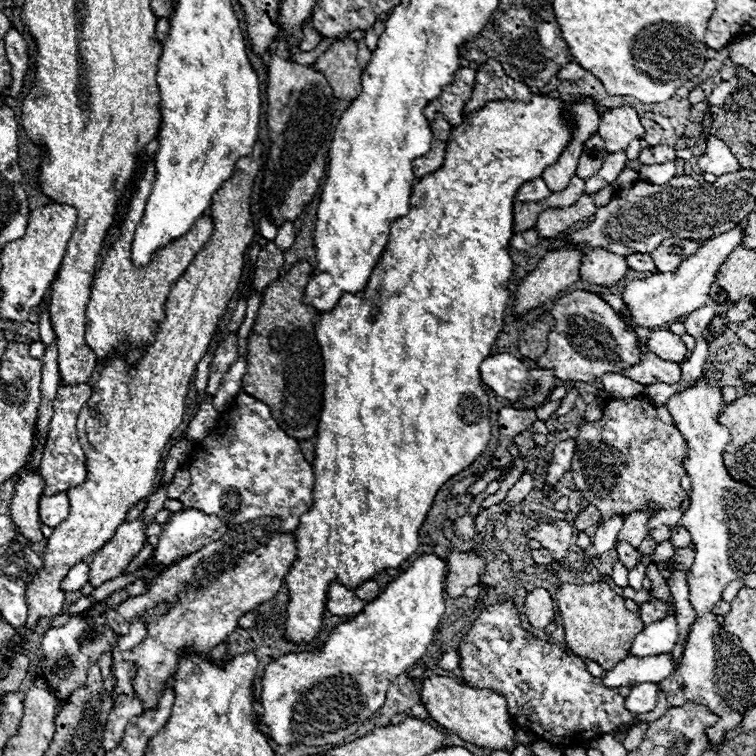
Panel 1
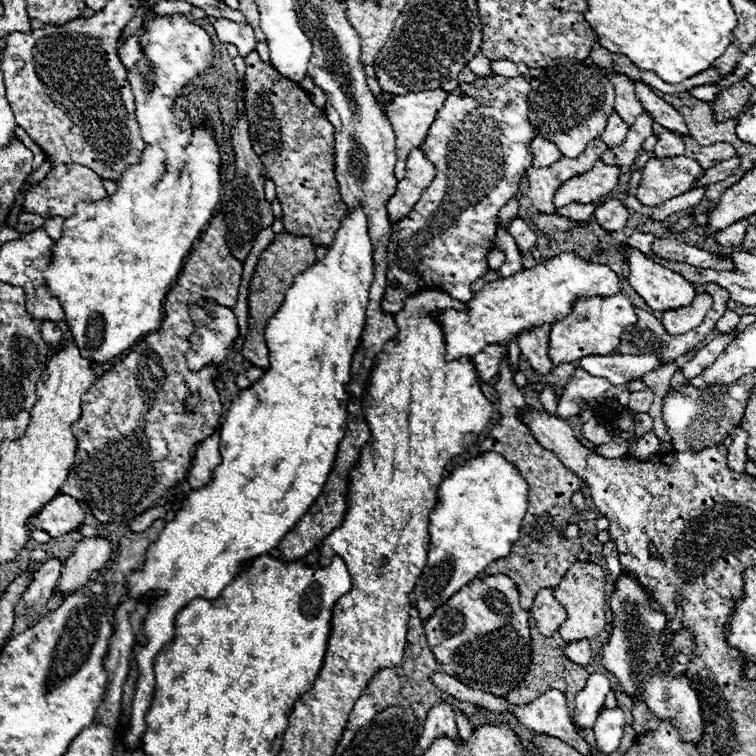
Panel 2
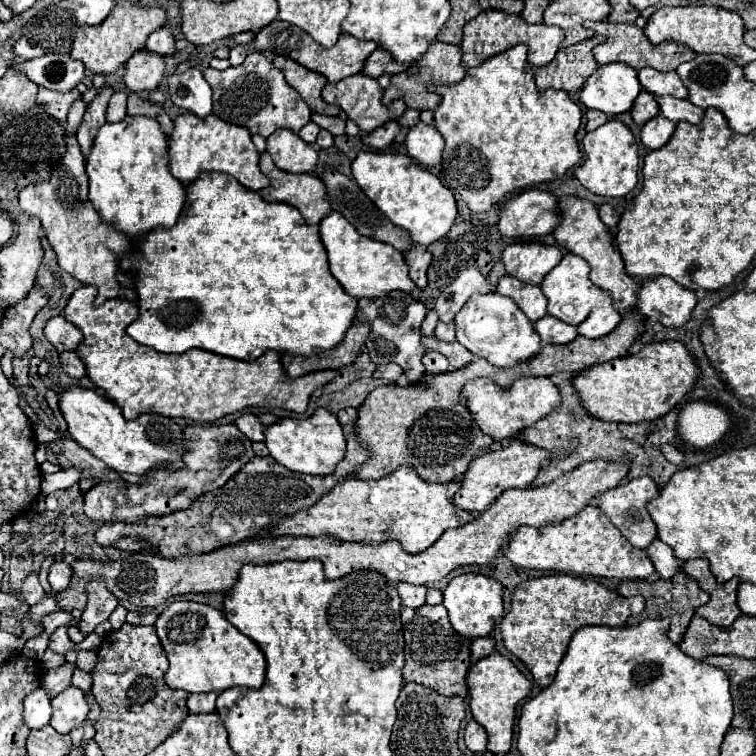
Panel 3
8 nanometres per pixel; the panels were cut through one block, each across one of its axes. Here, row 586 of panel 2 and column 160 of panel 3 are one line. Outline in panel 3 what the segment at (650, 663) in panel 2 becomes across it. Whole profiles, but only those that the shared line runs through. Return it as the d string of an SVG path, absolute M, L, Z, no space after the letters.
M178 600L164 608L154 628L170 662L164 676L170 688L182 688L186 692L222 692L232 686L260 688L264 684L266 658L262 650L254 640L238 632L220 610L208 604Z

